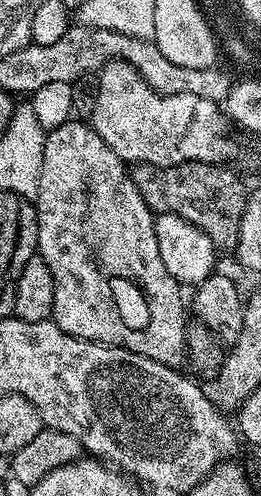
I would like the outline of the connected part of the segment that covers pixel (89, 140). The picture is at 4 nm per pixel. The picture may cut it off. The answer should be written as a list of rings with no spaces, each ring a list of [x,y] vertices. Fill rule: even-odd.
[[[69,119],[56,129],[47,130],[42,151],[42,175],[38,179],[38,191],[34,198],[36,218],[38,219],[38,256],[50,267],[54,275],[54,307],[51,320],[62,331],[87,341],[97,341],[99,345],[116,345],[119,349],[134,351],[138,355],[146,355],[146,359],[154,359],[163,365],[180,367],[185,364],[188,348],[186,347],[186,301],[180,298],[182,286],[180,282],[166,271],[166,263],[162,263],[162,255],[158,251],[158,235],[156,234],[156,217],[152,208],[142,199],[138,187],[134,183],[129,166],[98,135],[91,124],[80,119]]]

